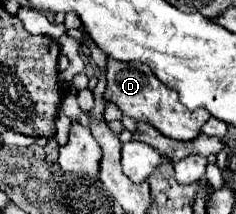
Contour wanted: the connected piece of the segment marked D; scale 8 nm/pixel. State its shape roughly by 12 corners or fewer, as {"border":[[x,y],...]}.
{"border":[[107,59],[105,99],[175,141],[209,111],[189,111],[141,61]]}

